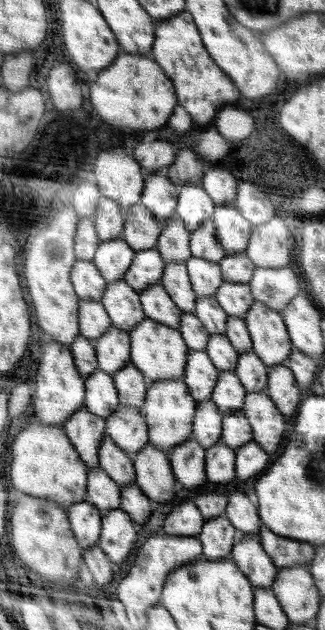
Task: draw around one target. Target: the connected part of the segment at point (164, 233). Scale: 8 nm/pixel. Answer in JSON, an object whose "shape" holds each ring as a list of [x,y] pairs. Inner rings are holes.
{"shape":[[[176,213],[168,221],[165,221],[155,248],[166,264],[170,261],[177,263],[185,261],[186,263],[192,256],[190,252],[190,231],[185,229],[185,225]]]}

